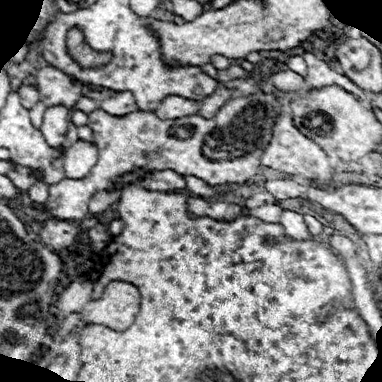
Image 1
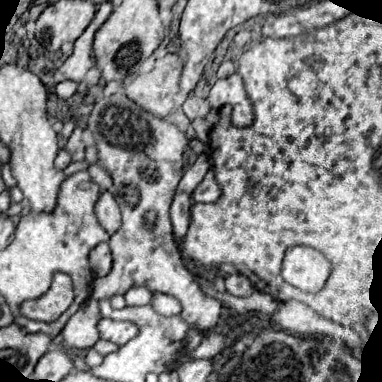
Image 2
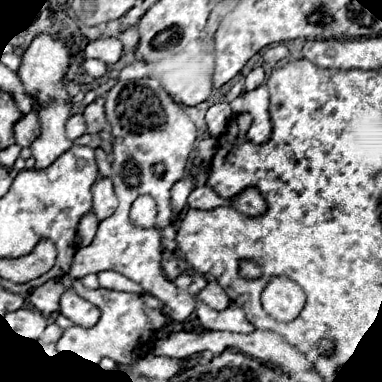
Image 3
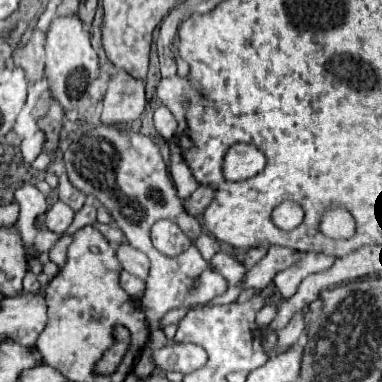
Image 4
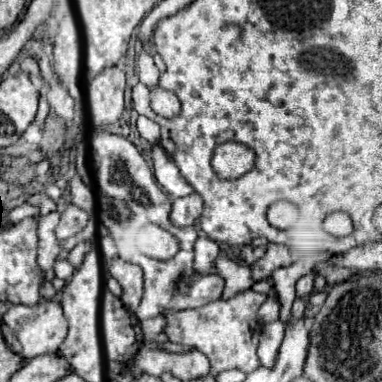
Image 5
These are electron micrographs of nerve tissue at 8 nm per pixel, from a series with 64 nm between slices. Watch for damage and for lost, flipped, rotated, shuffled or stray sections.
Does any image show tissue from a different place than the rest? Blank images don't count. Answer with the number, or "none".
none

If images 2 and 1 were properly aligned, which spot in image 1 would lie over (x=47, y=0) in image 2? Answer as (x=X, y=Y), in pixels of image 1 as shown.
(x=381, y=47)

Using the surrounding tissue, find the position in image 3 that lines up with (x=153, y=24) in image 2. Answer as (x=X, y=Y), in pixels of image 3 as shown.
(x=195, y=20)

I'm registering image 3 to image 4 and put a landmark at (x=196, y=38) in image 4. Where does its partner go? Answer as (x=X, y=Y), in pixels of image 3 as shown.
(x=293, y=77)

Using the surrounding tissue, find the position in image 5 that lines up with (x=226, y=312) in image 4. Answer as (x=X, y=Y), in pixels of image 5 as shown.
(x=223, y=312)

